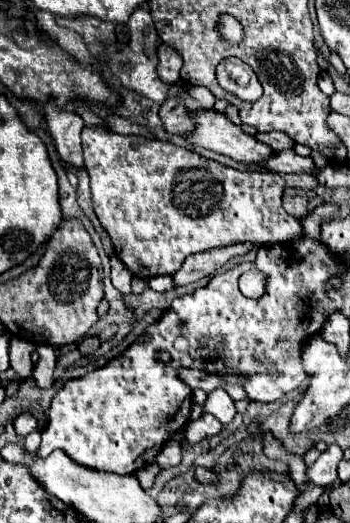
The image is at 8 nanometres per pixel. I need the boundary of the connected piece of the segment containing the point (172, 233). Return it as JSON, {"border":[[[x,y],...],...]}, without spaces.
{"border":[[[85,127],[81,133],[85,169],[91,177],[93,209],[103,229],[109,233],[117,257],[127,265],[135,277],[173,275],[183,259],[193,251],[205,251],[215,247],[227,247],[231,243],[289,243],[303,235],[299,219],[285,213],[281,207],[281,195],[287,187],[315,189],[319,185],[315,175],[281,175],[281,173],[241,173],[225,167],[217,161],[191,153],[185,147],[173,143],[151,141],[139,135],[117,135],[103,127]]]}

